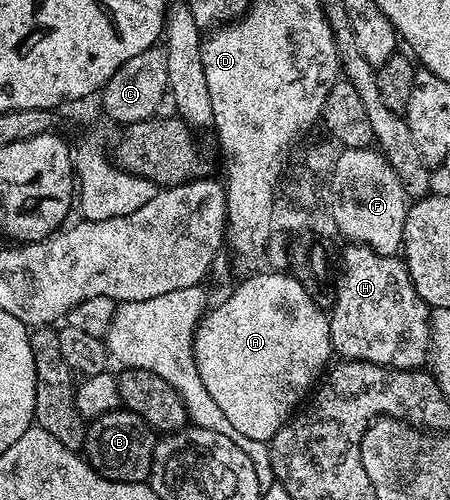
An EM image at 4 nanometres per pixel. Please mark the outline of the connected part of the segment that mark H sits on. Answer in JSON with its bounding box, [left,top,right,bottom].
[331,243,431,371]

